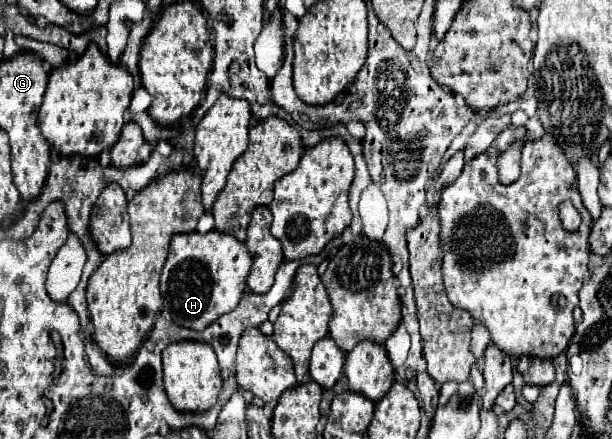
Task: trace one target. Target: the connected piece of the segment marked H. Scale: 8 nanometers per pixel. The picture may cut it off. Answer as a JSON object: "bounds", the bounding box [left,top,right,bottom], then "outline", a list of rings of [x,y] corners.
{"bounds":[160,231,252,331],"outline":[[[210,231],[206,235],[200,233],[184,233],[184,235],[174,235],[170,243],[170,253],[162,269],[160,277],[160,289],[162,289],[162,309],[170,313],[172,321],[180,327],[188,327],[194,331],[202,331],[208,325],[212,325],[220,315],[230,313],[232,309],[238,307],[242,293],[246,289],[246,277],[252,267],[252,257],[246,249],[244,243],[240,243],[234,235],[220,233],[220,231]]]}

